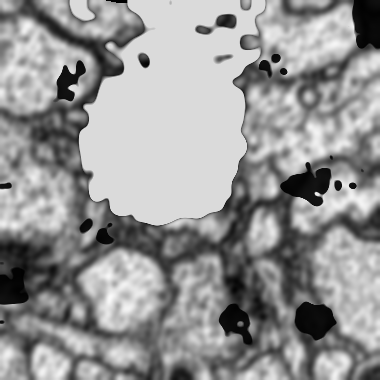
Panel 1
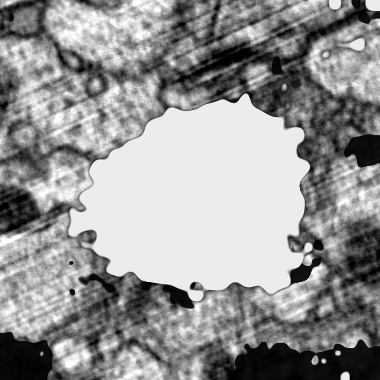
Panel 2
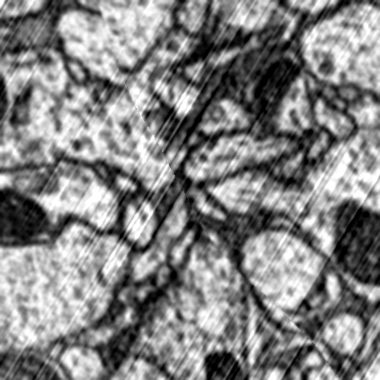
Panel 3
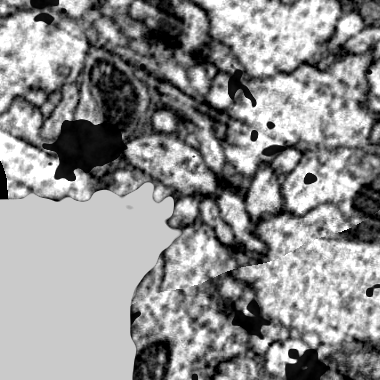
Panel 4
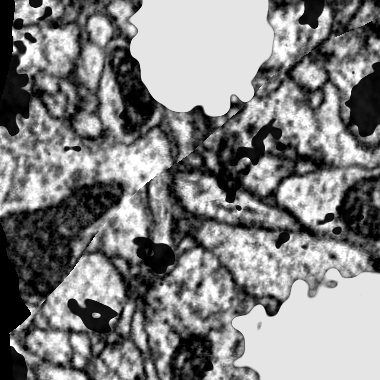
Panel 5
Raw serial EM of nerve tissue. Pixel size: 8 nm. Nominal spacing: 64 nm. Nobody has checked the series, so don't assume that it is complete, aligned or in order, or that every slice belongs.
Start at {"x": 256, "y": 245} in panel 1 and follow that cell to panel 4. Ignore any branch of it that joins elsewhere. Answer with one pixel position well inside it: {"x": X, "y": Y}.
{"x": 263, "y": 201}

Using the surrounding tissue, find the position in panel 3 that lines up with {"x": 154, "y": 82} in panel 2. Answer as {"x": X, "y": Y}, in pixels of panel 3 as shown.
{"x": 147, "y": 71}

